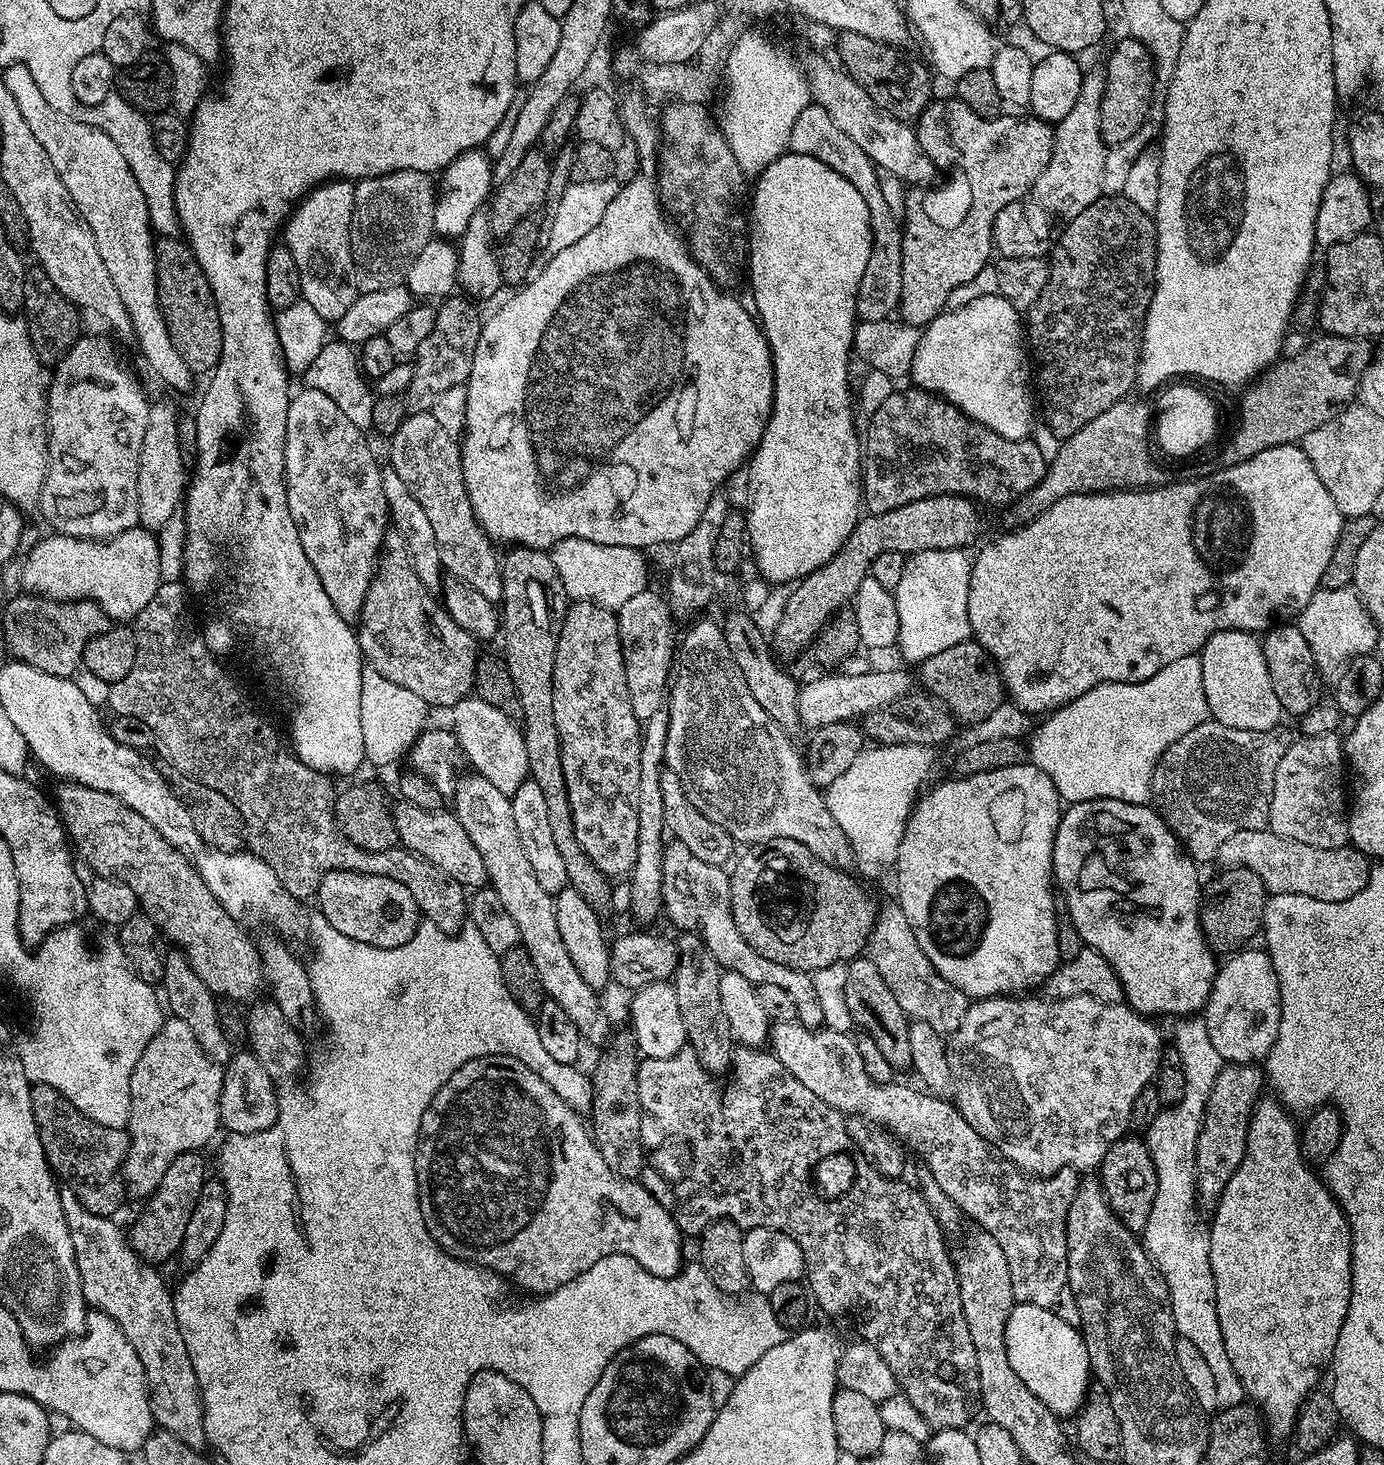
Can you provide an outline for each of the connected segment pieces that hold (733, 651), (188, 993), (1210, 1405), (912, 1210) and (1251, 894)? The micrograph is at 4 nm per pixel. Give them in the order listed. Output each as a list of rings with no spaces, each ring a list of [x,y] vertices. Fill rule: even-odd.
[[[737,610],[729,614],[722,620],[726,646],[730,646],[730,654],[734,662],[738,662],[738,670],[742,670],[742,678],[746,678],[746,686],[750,694],[754,694],[754,699],[774,723],[783,728],[785,732],[795,733],[795,728],[801,727],[798,718],[798,694],[800,693],[797,681],[792,681],[792,676],[788,672],[783,672],[780,663],[770,651],[769,641],[760,633],[760,628],[755,624],[753,617],[743,610]]]
[[[179,950],[168,952],[162,981],[162,1000],[167,1011],[175,1019],[186,1022],[186,1026],[190,1026],[194,1038],[198,1038],[198,1046],[202,1046],[202,1050],[206,1050],[208,1057],[218,1065],[227,1065],[234,1055],[234,1047],[232,1048],[223,1026],[220,1025],[220,1012],[216,1009],[217,997],[212,995],[206,982],[202,982],[202,978],[198,978],[198,974],[194,974],[187,956]]]
[[[1184,1018],[1177,1024],[1180,1025],[1176,1028],[1174,1047],[1182,1058],[1186,1090],[1177,1104],[1165,1107],[1146,1129],[1146,1143],[1158,1174],[1158,1190],[1154,1194],[1154,1206],[1150,1206],[1150,1218],[1146,1218],[1142,1243],[1168,1287],[1172,1317],[1179,1333],[1176,1337],[1178,1366],[1198,1406],[1212,1414],[1218,1405],[1220,1408],[1238,1406],[1245,1403],[1246,1397],[1238,1374],[1234,1374],[1230,1354],[1226,1354],[1226,1342],[1222,1342],[1210,1266],[1209,1225],[1200,1221],[1202,1212],[1196,1198],[1196,1147],[1204,1107],[1212,1089],[1214,1053],[1203,1019]]]
[[[691,1046],[678,1050],[678,1054],[670,1054],[670,1058],[644,1058],[639,1061],[636,1085],[640,1099],[640,1141],[646,1157],[642,1183],[648,1193],[672,1215],[685,1237],[699,1237],[715,1220],[729,1220],[742,1230],[769,1228],[794,1238],[794,1242],[798,1242],[798,1250],[802,1250],[804,1255],[806,1288],[815,1307],[817,1304],[822,1311],[829,1312],[832,1316],[840,1316],[843,1312],[852,1312],[857,1308],[864,1319],[860,1324],[860,1332],[864,1335],[861,1336],[863,1343],[874,1346],[874,1350],[878,1350],[878,1354],[886,1358],[886,1366],[890,1366],[902,1396],[904,1392],[905,1398],[912,1403],[913,1410],[929,1424],[929,1429],[967,1429],[972,1415],[981,1407],[978,1358],[974,1358],[974,1342],[966,1326],[966,1314],[962,1314],[962,1294],[956,1277],[956,1265],[953,1257],[948,1257],[948,1248],[944,1245],[945,1229],[937,1220],[932,1207],[924,1201],[919,1187],[911,1183],[904,1184],[903,1179],[892,1180],[888,1176],[878,1174],[878,1170],[874,1170],[874,1166],[854,1146],[841,1112],[826,1106],[826,1102],[822,1102],[818,1094],[802,1086],[802,1082],[791,1076],[771,1051],[737,1047],[732,1053],[731,1076],[732,1081],[725,1086],[723,1096],[719,1086],[712,1081],[715,1080],[713,1073],[707,1072],[702,1062],[698,1062],[698,1054],[694,1054]]]
[[[1225,867],[1212,881],[1205,883],[1200,897],[1200,929],[1204,932],[1204,941],[1213,953],[1231,954],[1241,951],[1249,943],[1252,935],[1261,931],[1264,923],[1264,907],[1269,898],[1269,891],[1265,888],[1262,878],[1254,874],[1249,868]]]

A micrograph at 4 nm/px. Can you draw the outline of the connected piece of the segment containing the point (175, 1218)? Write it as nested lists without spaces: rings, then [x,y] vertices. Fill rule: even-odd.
[[[200,1152],[178,1154],[178,1158],[170,1162],[156,1191],[147,1197],[145,1204],[148,1205],[145,1206],[144,1213],[133,1222],[132,1229],[127,1229],[128,1243],[144,1263],[160,1266],[163,1260],[179,1253],[186,1234],[186,1222],[190,1222],[190,1210],[194,1210],[194,1202],[198,1194],[202,1194],[202,1186],[210,1176],[208,1164],[202,1157]]]

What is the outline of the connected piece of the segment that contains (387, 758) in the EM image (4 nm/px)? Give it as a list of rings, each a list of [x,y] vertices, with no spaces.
[[[365,670],[362,674],[362,742],[365,761],[369,765],[372,763],[384,768],[394,763],[403,752],[405,755],[429,723],[428,712],[429,704],[418,698],[418,694],[402,690],[402,686],[394,686],[394,682],[390,682],[390,678],[382,678],[382,674]]]

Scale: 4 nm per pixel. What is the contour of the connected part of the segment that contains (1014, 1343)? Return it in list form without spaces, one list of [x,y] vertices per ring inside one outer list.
[[[1013,1303],[1010,1318],[1006,1322],[1006,1346],[1010,1366],[1014,1366],[1014,1374],[1022,1378],[1022,1382],[1054,1415],[1061,1418],[1075,1417],[1084,1407],[1084,1401],[1090,1387],[1092,1363],[1086,1350],[1083,1331],[1076,1324],[1066,1322],[1060,1313],[1042,1306]]]

